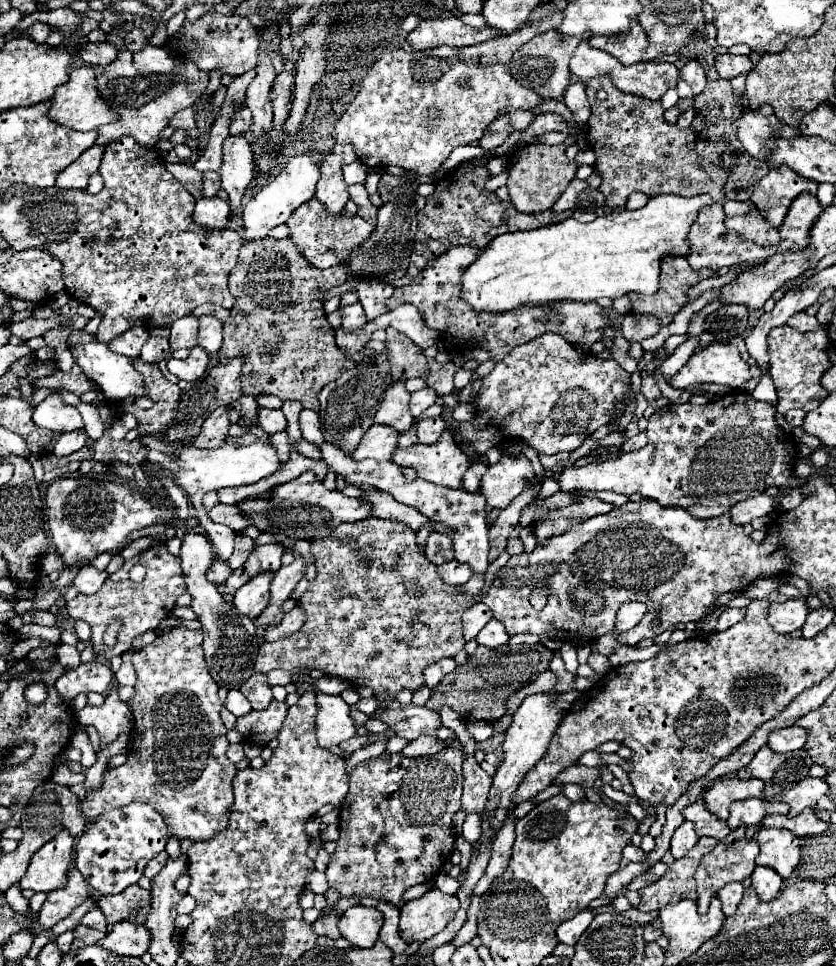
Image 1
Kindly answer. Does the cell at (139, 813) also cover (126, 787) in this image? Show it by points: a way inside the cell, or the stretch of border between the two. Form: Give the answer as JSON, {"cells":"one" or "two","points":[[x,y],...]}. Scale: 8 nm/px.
{"cells":"two","points":[[89,821],[97,820],[107,811],[120,809],[129,803],[138,801],[151,805],[155,811],[161,814],[161,817],[166,821],[170,836]]}

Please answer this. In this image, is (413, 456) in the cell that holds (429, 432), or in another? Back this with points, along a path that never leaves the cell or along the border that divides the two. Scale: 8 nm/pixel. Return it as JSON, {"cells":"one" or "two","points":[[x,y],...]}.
{"cells":"two","points":[[418,442],[427,445],[436,443],[439,440],[441,433],[443,433],[443,431],[446,428]]}

